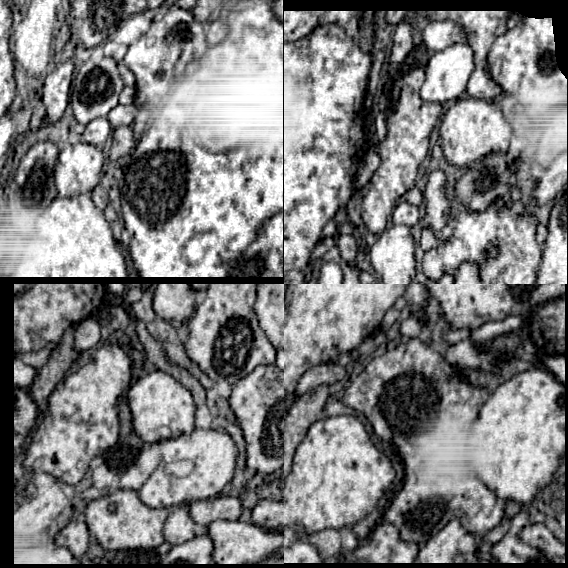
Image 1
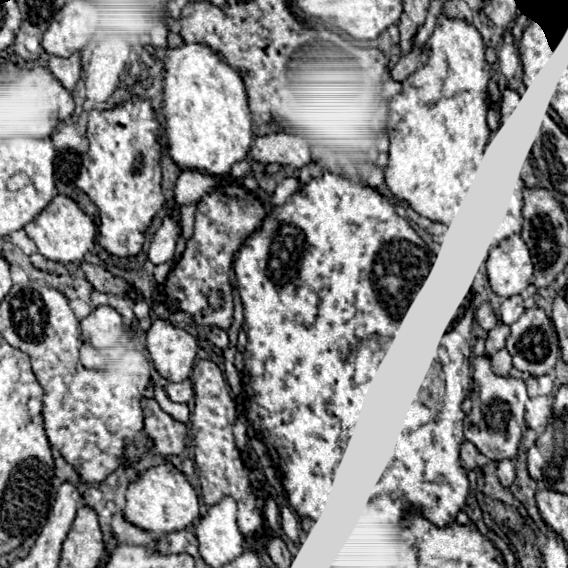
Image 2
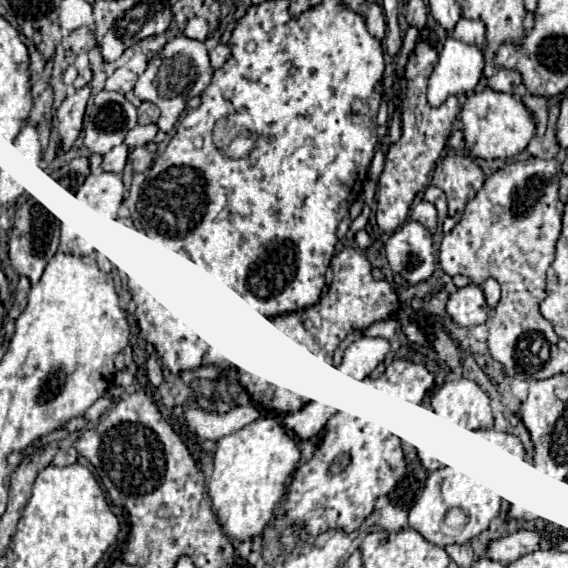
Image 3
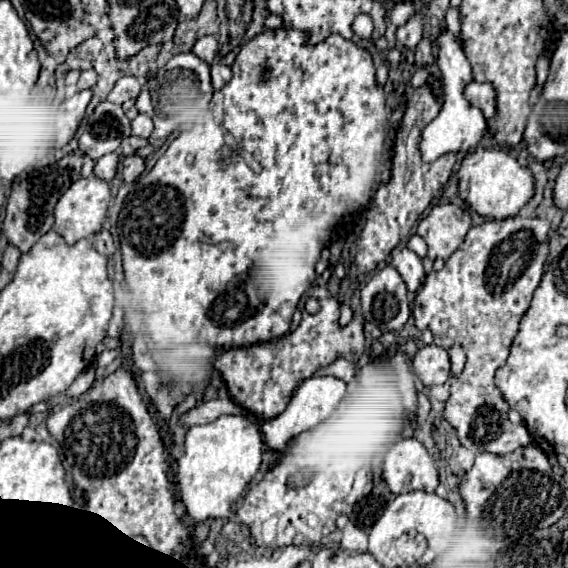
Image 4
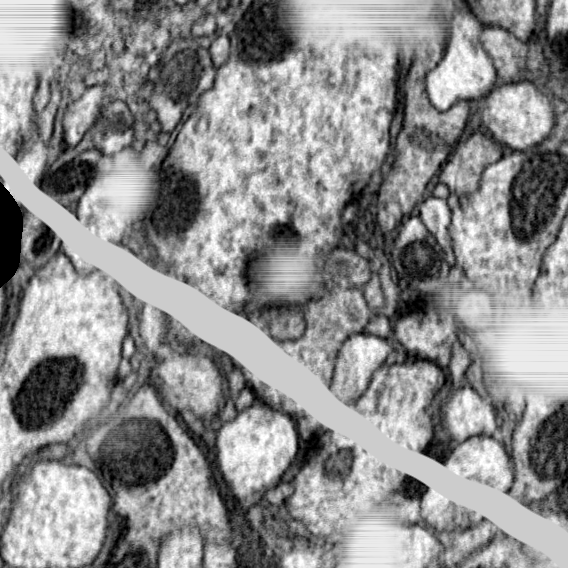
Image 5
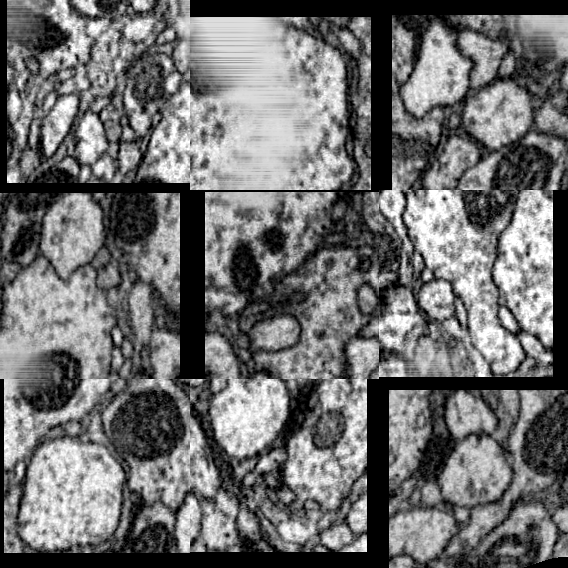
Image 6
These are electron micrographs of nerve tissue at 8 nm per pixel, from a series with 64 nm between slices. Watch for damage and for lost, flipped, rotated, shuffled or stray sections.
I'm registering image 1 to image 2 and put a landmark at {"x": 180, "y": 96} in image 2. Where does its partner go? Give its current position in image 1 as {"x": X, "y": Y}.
{"x": 539, "y": 454}

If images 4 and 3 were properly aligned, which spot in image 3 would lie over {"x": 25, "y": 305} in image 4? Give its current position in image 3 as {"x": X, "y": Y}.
{"x": 42, "y": 331}

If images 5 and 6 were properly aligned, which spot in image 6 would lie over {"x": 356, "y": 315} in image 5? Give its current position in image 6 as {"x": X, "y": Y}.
{"x": 348, "y": 317}

